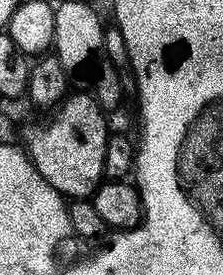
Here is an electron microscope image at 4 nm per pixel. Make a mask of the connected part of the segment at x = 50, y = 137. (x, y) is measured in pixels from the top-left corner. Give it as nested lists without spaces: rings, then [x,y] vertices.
[[[68,93],[63,101],[50,111],[48,122],[39,122],[27,130],[25,153],[47,183],[67,200],[87,200],[94,195],[99,183],[104,181],[105,148],[109,137],[107,130],[108,115],[96,104],[90,93]]]

